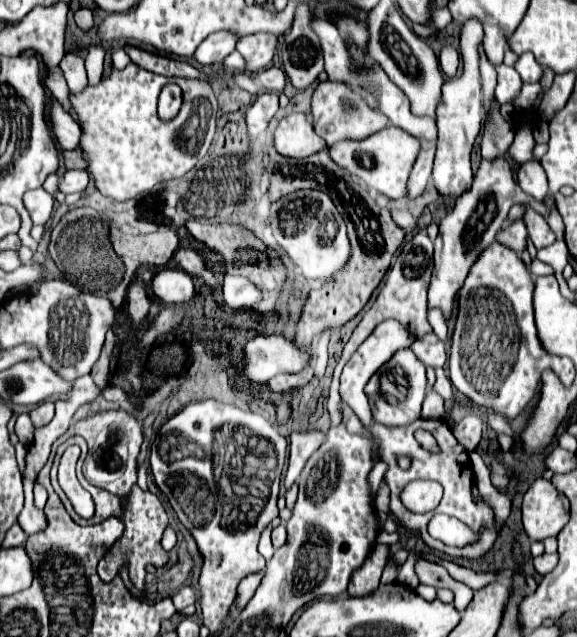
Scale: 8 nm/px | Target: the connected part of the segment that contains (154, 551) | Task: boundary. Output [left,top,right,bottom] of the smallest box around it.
[62,462,168,588]

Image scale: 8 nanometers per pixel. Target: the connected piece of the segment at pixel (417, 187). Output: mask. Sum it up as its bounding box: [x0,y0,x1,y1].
[406,144,436,198]

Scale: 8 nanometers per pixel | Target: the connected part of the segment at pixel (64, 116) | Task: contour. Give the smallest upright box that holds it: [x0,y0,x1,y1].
[48,96,80,150]

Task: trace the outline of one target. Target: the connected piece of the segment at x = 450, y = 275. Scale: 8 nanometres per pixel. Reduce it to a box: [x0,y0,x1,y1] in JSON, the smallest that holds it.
[428,156,548,318]

